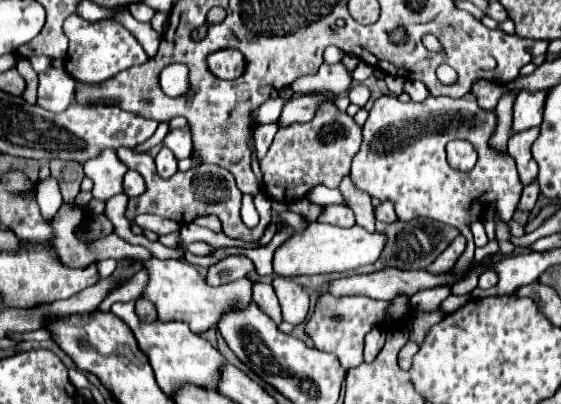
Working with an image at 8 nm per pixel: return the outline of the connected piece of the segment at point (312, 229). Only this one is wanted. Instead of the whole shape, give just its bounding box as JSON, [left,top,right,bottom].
[273,223,385,277]

